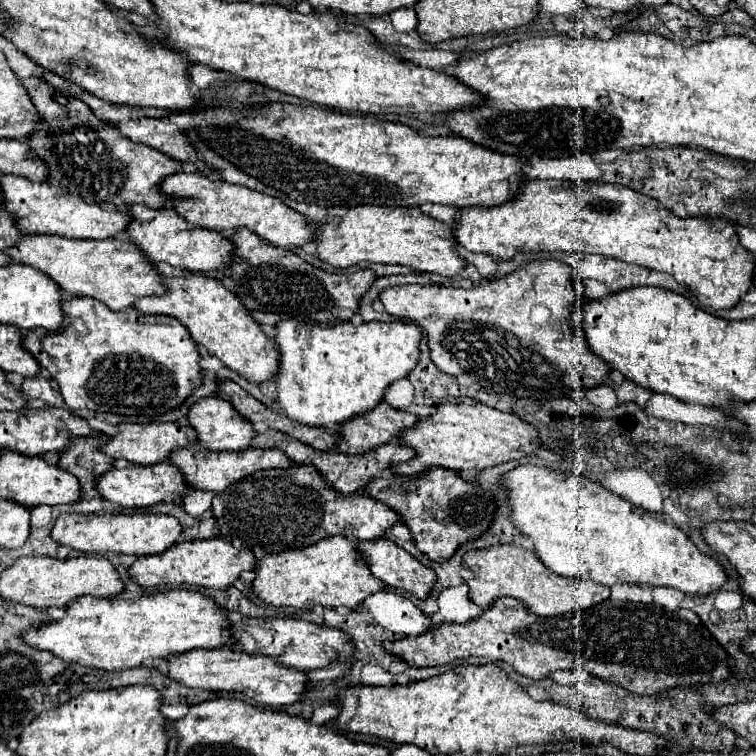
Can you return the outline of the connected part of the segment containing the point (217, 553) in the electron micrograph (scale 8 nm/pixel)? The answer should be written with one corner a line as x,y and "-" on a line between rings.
193,539
193,541
181,541
171,545
167,551
149,555
149,557
139,557
131,567
129,567
129,577
141,585
141,587
169,587
169,585
199,585
207,589
225,589
229,587
241,571
253,571
255,567
255,557
247,549
235,549
229,541
225,539

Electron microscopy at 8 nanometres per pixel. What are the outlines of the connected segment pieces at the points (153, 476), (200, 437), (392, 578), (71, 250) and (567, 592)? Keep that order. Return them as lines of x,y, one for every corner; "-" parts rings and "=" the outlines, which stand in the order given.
167,461
155,463
155,465
129,465
125,469
113,467
97,479
95,489
101,495
101,499
123,505
123,507
147,507
147,505
161,503
167,495
183,497
183,493
189,491
189,487
185,485
177,467
173,467
=
205,397
189,407
189,425
197,431
197,441
209,451
237,451
249,447
257,435
229,401
221,397
=
377,539
377,541
361,541
357,545
361,557
365,559
365,563
369,565
371,573
381,579
385,585
389,587
395,587
395,589
401,589
401,591
407,591
407,593
413,593
415,597
419,599
425,599
431,591
431,587
435,585
435,573
425,567
423,563
419,563
415,557
411,557
405,549
401,549
399,545
395,545
393,541
389,539
=
25,233
17,245
5,251
5,255
9,255
13,263
23,263
43,271
59,285
61,291
65,291
65,295
93,297
113,311
131,307
139,297
159,295
159,291
165,291
157,271
149,265
149,259
137,251
137,245
133,245
127,235
99,241
=
495,545
489,549
473,549
463,555
465,567
475,573
475,579
467,581
469,599
481,609
487,609
497,597
515,597
519,599
529,613
533,615
557,615
557,613
573,613
597,605
609,597
609,587
593,581
583,581
575,577
561,577
549,571
533,551
527,551
517,545

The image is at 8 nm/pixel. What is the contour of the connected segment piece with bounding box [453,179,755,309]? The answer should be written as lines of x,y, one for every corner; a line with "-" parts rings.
525,179
521,183
521,189
517,193
517,199
511,199
503,205
497,205
497,207
489,207
489,209
483,209
483,207
465,207
459,211
459,217
455,219
455,225
453,225
453,237
459,245
463,245
467,251
473,251
473,253
485,253
485,255
491,255
495,259
511,259
515,253
519,251
581,251
581,253
597,253
597,255
605,255
605,257
613,257
613,259
619,259
619,261
625,261
625,263
633,263
633,265
641,265
641,267
647,267
647,269
653,269
653,271
661,271
661,273
669,273
675,277
675,281
687,289
691,289
697,297
697,301
705,307
713,307
713,309
729,309
733,307
739,297
751,287
751,279
753,279
753,271
755,271
755,259
749,251
745,251
745,247
741,247
739,243
739,237
735,233
735,225
727,219
701,219
701,217
677,217
673,215
669,209
665,209
659,201
651,199
651,197
645,197
643,193
637,193
629,187
623,187
623,185
615,185
615,183
577,183
577,181
559,181
559,179

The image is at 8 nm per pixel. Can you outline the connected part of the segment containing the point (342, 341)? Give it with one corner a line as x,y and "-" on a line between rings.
279,321
275,325
275,347
279,351
279,369
271,379
277,391
277,407
293,421
305,425
339,425
353,415
361,415
373,409
383,391
395,381
405,377
415,365
419,357
419,341
421,329
411,321
391,321
391,323
361,323
351,325
349,321
341,321
335,325
307,325
301,321

